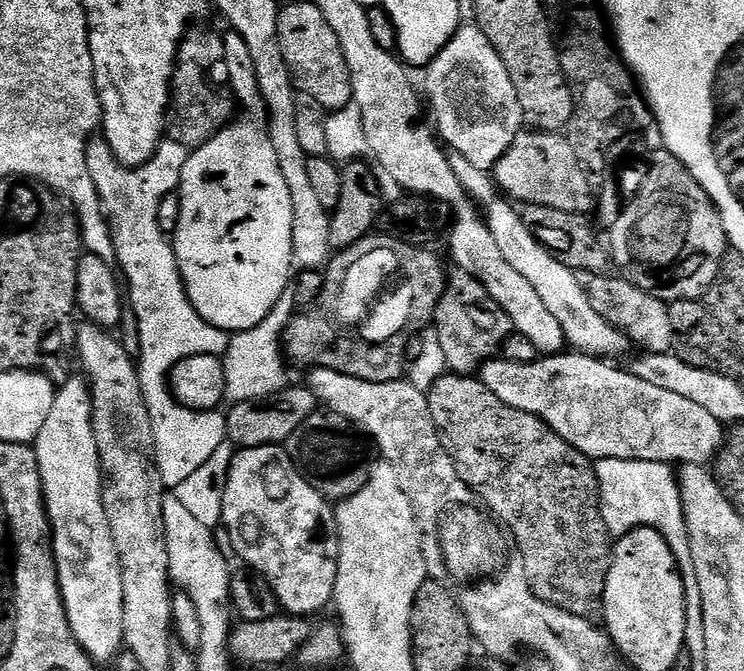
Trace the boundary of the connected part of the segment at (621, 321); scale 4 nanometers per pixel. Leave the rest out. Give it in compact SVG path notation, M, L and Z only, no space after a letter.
M594 272L576 273L582 290L586 290L586 298L590 298L590 306L594 306L594 310L598 310L598 314L602 314L608 324L623 332L635 347L637 344L645 353L669 355L673 351L676 338L669 305L619 275L608 275Z

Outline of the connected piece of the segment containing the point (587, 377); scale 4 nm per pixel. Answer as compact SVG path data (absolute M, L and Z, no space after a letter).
M583 352L548 354L533 364L503 358L485 360L478 379L494 398L514 410L534 414L593 462L622 458L673 466L708 466L724 447L726 428L714 414L679 394L642 382L632 371L623 372L607 359Z

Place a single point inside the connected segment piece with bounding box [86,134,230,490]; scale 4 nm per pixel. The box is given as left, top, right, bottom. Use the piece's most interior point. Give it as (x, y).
(170, 327)

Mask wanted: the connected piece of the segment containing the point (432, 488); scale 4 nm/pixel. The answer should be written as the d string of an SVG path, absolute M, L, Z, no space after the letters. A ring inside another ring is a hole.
M313 368L307 375L307 387L312 389L317 401L327 411L335 412L361 433L367 434L378 452L380 447L379 455L388 460L390 466L394 466L394 474L398 474L398 482L402 482L402 490L410 498L410 506L420 508L420 516L424 516L424 528L428 528L428 532L432 532L432 524L436 524L436 512L440 512L444 504L452 504L452 500L468 501L468 495L472 493L472 489L464 492L467 488L466 482L458 474L451 456L444 449L444 443L440 441L440 433L437 432L430 418L430 406L425 393L417 390L404 378L385 384L375 384L329 368Z

